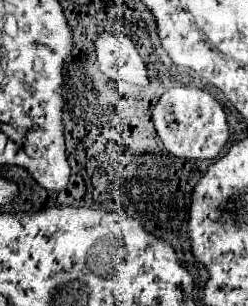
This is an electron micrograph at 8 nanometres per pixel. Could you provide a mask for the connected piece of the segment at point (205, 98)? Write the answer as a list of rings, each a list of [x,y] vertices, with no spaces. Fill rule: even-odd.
[[[179,84],[169,88],[153,108],[153,124],[167,152],[181,158],[217,158],[229,138],[223,108],[213,100],[211,94],[195,86]]]

